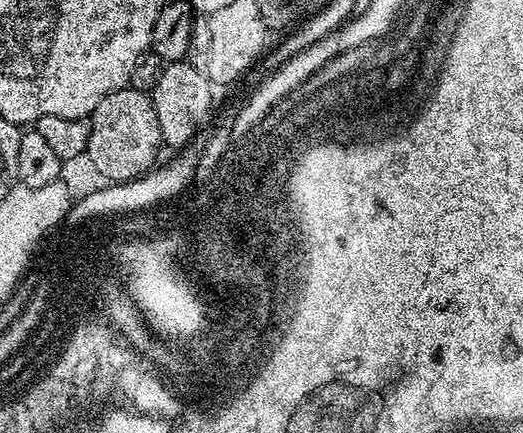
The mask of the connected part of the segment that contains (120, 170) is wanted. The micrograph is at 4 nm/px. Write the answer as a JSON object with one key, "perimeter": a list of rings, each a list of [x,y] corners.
{"perimeter":[[[133,88],[118,89],[115,93],[105,95],[99,106],[89,114],[91,118],[91,130],[89,131],[89,143],[87,144],[86,160],[91,160],[91,165],[103,177],[108,177],[108,182],[124,183],[132,182],[149,174],[156,168],[155,160],[159,157],[159,145],[164,144],[161,135],[161,127],[157,123],[157,111],[153,107],[148,94]]]}

